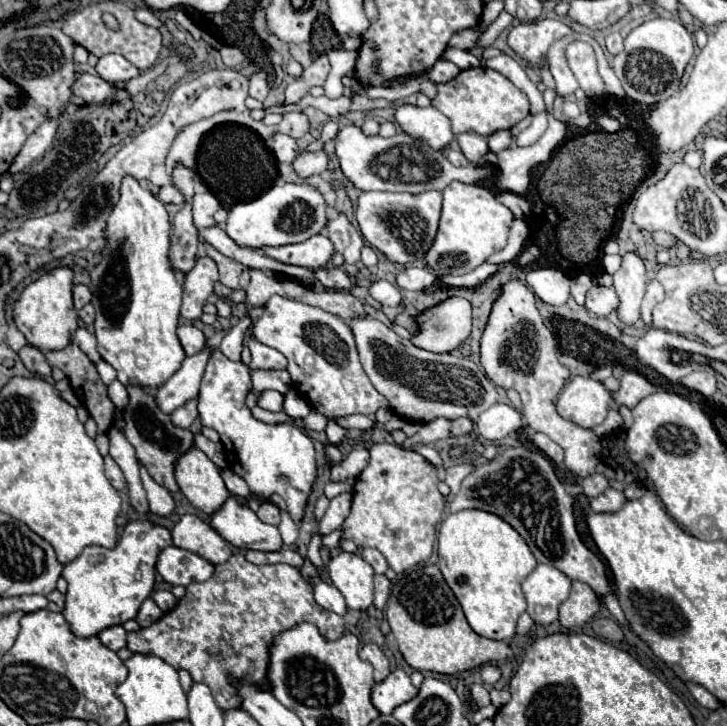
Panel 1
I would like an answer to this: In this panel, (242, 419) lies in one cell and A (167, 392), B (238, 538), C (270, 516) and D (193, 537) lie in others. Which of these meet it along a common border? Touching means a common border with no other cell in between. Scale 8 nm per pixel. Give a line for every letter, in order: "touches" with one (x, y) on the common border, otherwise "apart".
A: touches (203, 374)
B: touches (250, 508)
C: touches (261, 504)
D: apart

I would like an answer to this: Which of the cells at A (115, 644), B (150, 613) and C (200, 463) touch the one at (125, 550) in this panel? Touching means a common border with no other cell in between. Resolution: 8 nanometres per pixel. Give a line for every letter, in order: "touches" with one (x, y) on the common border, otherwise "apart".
A: touches (108, 627)
B: touches (140, 606)
C: apart

